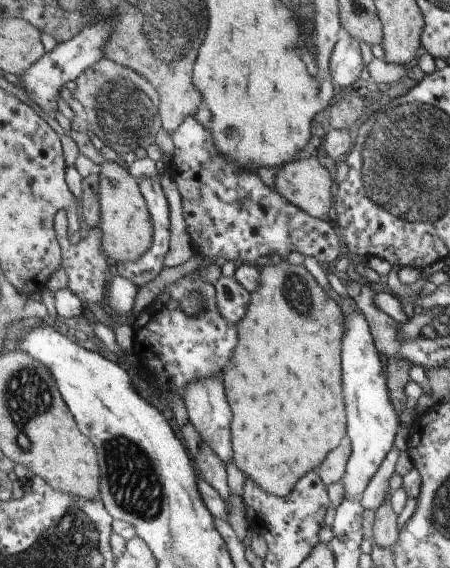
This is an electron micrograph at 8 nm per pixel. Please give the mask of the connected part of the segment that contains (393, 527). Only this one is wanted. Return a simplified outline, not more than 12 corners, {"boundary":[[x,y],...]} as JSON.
{"boundary":[[390,490],[375,512],[373,542],[392,548],[400,539]]}

